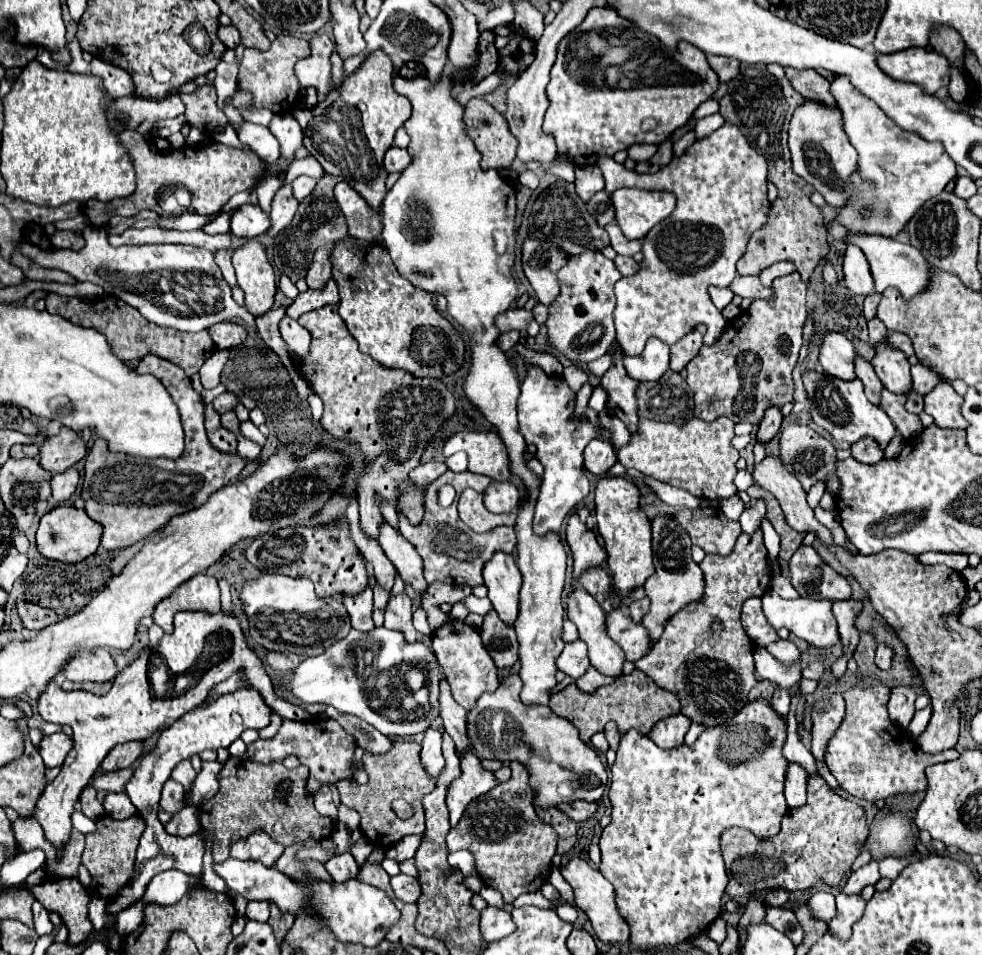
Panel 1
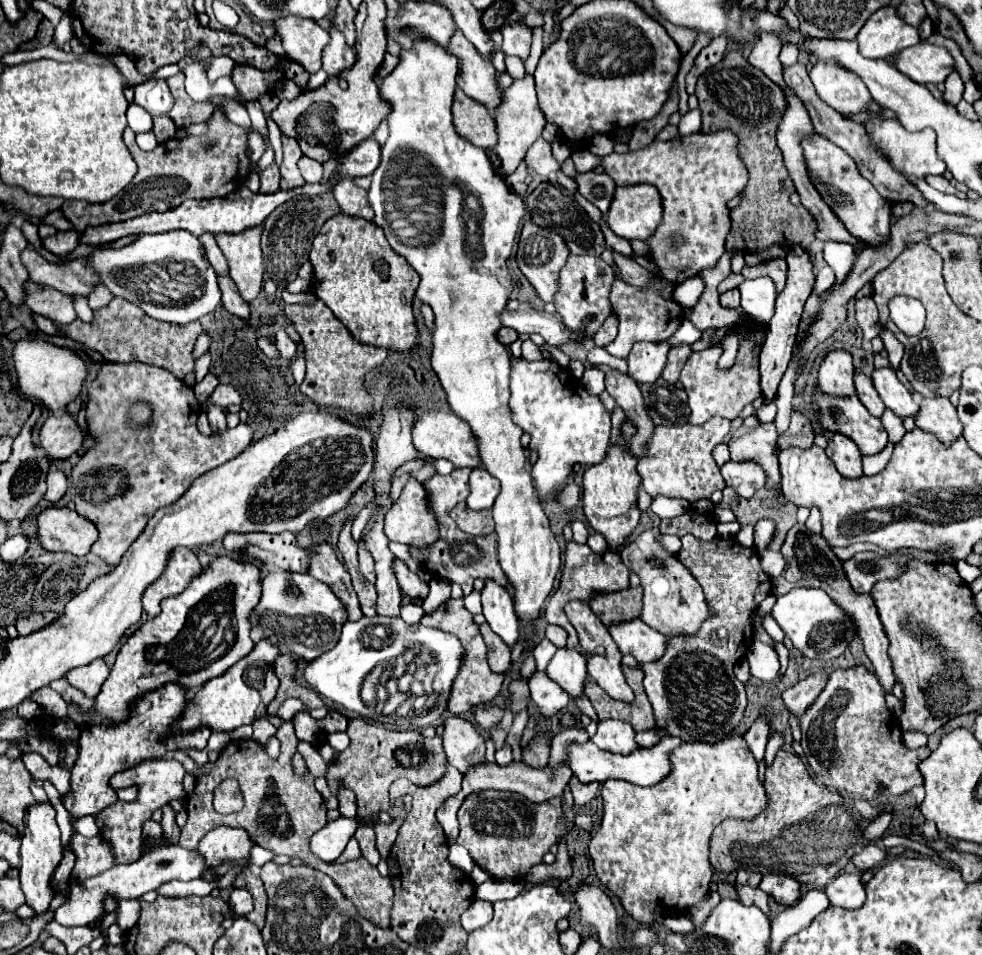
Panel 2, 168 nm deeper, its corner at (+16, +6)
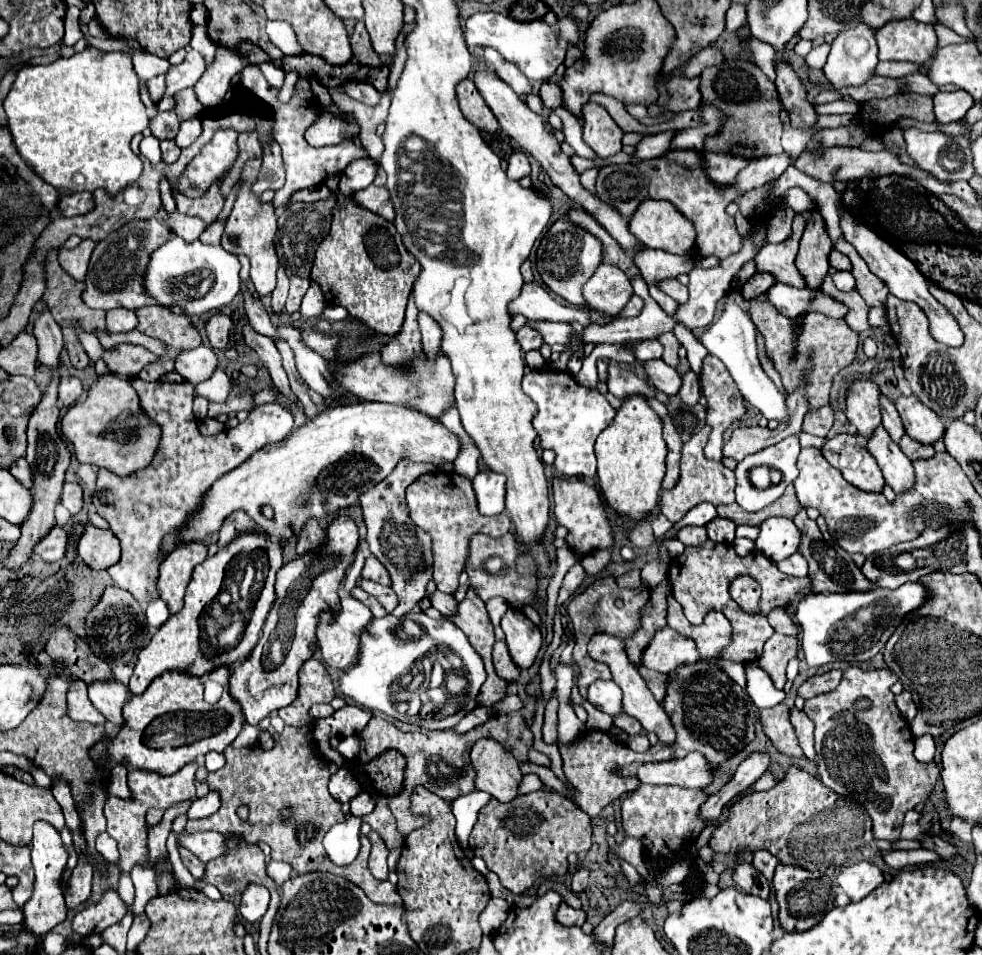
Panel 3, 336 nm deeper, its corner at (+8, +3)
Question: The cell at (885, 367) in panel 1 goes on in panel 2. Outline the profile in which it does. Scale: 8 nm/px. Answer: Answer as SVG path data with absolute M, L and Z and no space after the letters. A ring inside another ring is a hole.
M878 368L878 370L874 370L872 380L874 380L874 386L876 386L876 390L878 390L878 394L884 400L888 410L892 410L900 418L906 418L906 416L914 418L914 416L918 416L918 412L920 412L918 400L896 378L896 372L892 368Z

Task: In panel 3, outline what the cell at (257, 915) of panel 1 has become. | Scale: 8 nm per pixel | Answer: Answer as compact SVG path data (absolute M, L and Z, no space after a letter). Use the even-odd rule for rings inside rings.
M250 885L244 893L242 893L242 903L240 903L240 913L246 921L254 923L260 921L268 909L268 901L270 901L270 893L266 887L262 885Z

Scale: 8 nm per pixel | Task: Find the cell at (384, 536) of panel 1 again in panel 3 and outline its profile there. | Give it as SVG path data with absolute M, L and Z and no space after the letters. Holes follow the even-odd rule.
M434 591L434 593L428 593L428 599L430 599L432 607L436 607L442 615L454 615L456 613L458 601L452 595L444 595L442 591Z

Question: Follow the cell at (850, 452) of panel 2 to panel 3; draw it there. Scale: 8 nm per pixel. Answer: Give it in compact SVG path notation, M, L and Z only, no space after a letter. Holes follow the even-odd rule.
M840 433L828 439L822 447L822 455L834 465L848 483L862 491L882 491L884 477L874 457L866 451L858 435Z

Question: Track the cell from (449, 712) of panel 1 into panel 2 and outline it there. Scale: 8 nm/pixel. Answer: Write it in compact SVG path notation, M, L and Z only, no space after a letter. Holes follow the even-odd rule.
M448 716L442 738L448 764L458 772L466 774L470 768L486 762L486 740L468 720L460 716Z

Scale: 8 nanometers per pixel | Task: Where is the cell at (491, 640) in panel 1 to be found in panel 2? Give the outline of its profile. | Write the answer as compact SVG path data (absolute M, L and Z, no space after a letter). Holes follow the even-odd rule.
M488 624L480 626L480 632L484 636L484 642L488 646L488 664L492 668L492 672L506 672L510 666L510 648L508 644L504 644L500 640L500 636L496 636Z

